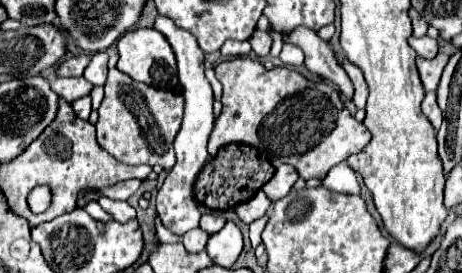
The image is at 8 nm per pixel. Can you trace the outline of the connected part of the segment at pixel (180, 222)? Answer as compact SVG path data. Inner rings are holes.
M167 16L155 18L153 28L159 30L167 38L167 42L171 44L171 48L177 56L179 82L183 86L183 98L185 98L185 118L183 118L181 130L175 136L177 164L167 174L163 186L157 192L157 198L155 198L157 200L157 214L159 214L159 218L161 218L161 222L167 230L171 230L177 236L183 236L187 230L197 228L199 218L201 218L199 204L193 198L193 182L195 182L199 170L203 168L203 164L209 158L207 140L209 140L209 134L211 134L211 128L213 128L213 122L215 122L213 120L213 90L211 90L211 84L205 80L205 74L203 74L203 56L205 56L205 52L199 48L193 34L179 28Z

